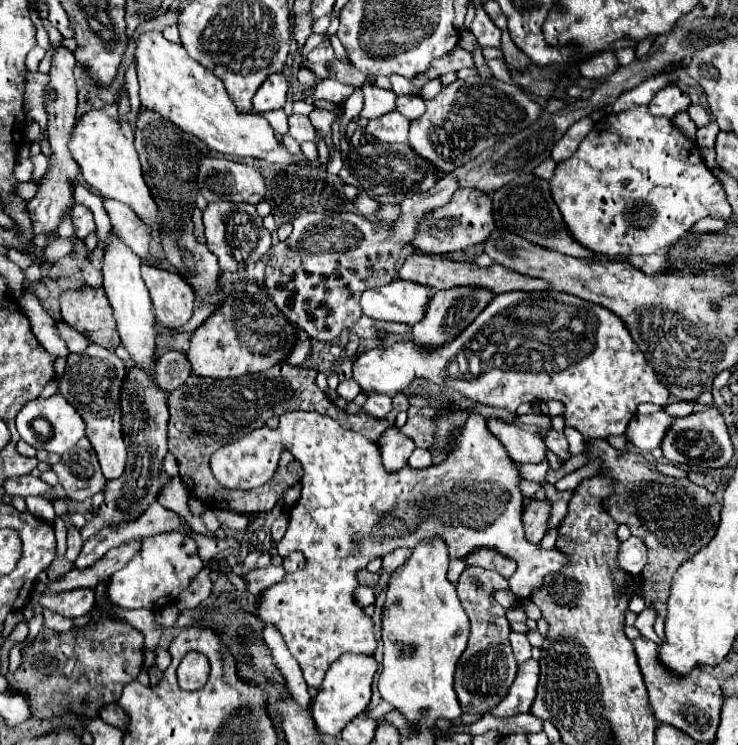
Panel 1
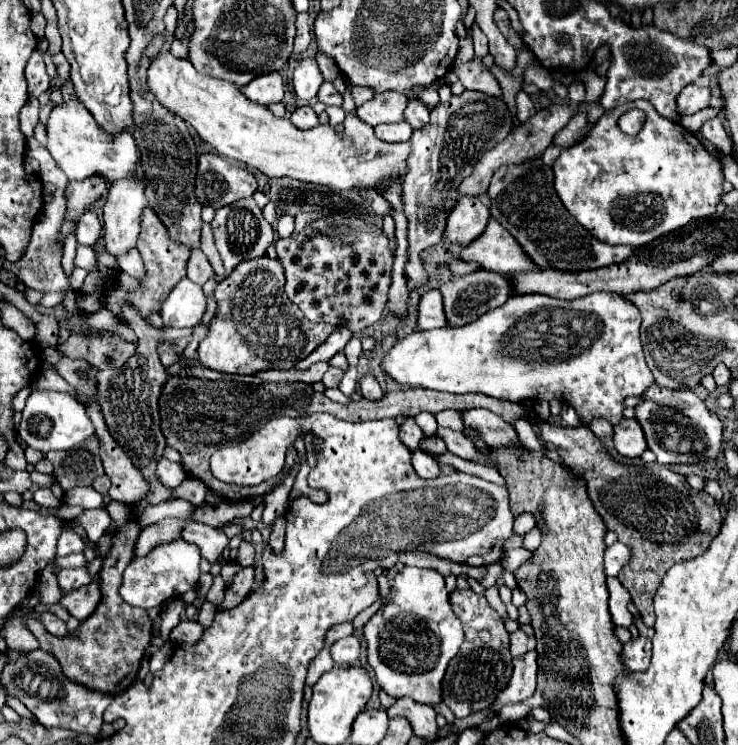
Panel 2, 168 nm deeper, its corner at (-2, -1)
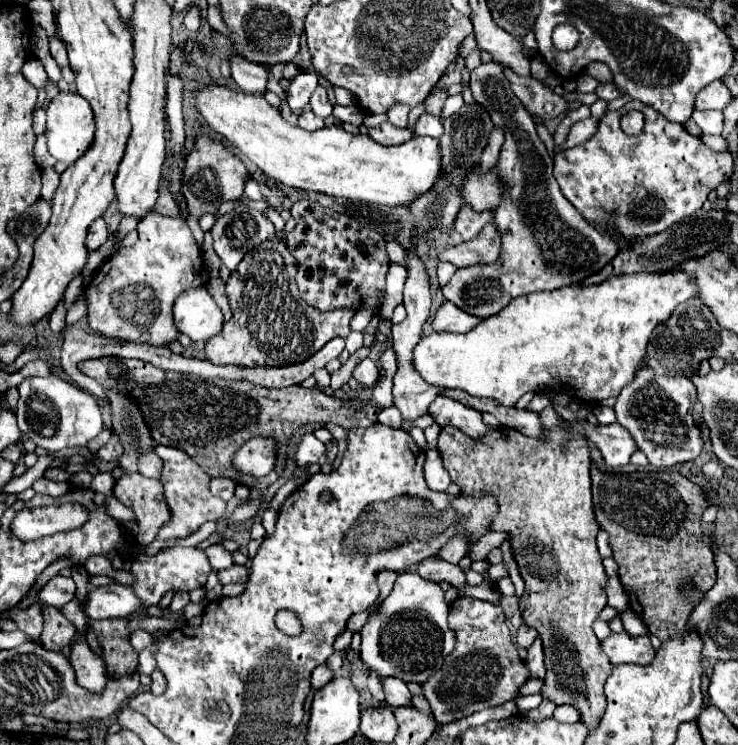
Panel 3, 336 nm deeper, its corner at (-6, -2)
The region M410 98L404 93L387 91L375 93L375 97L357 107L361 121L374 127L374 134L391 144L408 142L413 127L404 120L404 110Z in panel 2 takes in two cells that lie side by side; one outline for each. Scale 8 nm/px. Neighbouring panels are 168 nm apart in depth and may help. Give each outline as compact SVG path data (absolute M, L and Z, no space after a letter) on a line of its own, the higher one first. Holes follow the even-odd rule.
M387 91L375 93L375 97L357 107L361 121L375 127L386 123L398 123L404 119L404 110L410 98L404 93Z
M406 120L398 123L386 123L374 127L374 134L383 142L391 144L408 142L413 135L413 127Z

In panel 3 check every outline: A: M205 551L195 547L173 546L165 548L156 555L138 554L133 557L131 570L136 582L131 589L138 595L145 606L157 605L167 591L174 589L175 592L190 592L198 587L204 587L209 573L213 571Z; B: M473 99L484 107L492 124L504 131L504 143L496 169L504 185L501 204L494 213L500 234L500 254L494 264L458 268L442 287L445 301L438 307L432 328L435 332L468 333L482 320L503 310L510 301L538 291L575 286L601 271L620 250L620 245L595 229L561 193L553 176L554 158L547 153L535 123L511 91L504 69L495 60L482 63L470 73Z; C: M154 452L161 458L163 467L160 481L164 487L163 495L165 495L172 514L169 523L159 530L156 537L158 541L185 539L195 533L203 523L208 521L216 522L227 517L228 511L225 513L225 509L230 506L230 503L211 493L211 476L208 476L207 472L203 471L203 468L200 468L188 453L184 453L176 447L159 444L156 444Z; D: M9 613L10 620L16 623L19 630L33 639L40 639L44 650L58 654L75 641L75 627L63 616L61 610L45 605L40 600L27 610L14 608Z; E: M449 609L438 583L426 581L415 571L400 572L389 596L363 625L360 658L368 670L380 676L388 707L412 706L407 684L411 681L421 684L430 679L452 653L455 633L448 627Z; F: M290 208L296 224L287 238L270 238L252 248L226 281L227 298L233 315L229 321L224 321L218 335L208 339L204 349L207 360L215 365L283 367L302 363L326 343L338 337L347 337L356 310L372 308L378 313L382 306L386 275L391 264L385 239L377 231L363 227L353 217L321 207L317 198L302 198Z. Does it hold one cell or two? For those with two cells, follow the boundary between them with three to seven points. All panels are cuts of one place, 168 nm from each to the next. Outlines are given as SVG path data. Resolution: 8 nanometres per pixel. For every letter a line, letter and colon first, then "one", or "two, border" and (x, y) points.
A: one
B: two, border (445, 300), (450, 300), (467, 313), (482, 319)
C: one
D: two, border (43, 604), (41, 607), (43, 624), (40, 638)
E: two, border (380, 678), (383, 675), (393, 675), (400, 678), (406, 684)
F: two, border (284, 240), (298, 263), (296, 287), (309, 304), (320, 310), (345, 306), (355, 310)

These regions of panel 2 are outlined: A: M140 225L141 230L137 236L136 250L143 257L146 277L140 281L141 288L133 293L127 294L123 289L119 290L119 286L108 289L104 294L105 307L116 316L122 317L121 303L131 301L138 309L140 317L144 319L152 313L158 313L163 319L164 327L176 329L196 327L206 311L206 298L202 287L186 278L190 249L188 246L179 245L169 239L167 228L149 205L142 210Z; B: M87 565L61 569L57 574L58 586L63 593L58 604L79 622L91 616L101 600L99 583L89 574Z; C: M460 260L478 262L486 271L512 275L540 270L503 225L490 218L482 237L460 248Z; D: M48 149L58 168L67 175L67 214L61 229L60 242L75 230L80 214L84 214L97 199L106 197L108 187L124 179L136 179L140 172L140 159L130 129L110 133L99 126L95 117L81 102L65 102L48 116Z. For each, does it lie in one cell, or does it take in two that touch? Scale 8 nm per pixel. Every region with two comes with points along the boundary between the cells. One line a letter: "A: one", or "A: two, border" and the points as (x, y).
A: two, border (185, 277), (162, 300), (159, 312)
B: two, border (92, 579), (89, 583), (77, 589), (67, 590), (63, 593)
C: one
D: two, border (68, 183), (97, 176), (108, 186)

